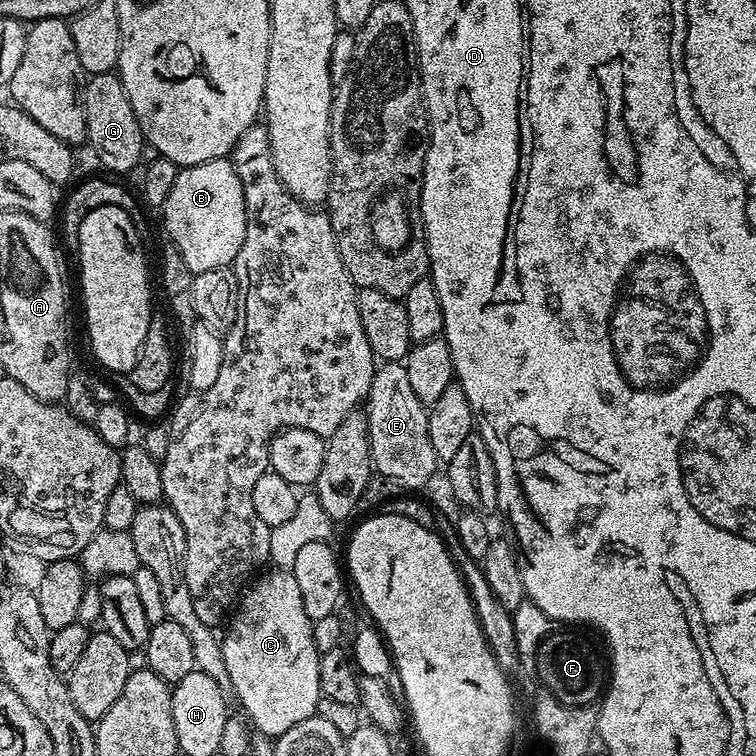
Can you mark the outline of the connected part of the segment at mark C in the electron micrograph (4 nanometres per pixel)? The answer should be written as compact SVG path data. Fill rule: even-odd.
M291 570L271 571L265 571L239 597L223 629L220 649L222 658L226 658L232 692L244 707L243 715L259 735L275 738L286 734L290 726L298 726L298 722L316 715L322 695L322 653L314 646L313 620L306 614L306 606L302 606L294 574Z

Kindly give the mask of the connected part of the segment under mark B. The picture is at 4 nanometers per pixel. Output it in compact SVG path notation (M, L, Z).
M231 159L180 168L162 215L167 239L181 252L182 261L193 274L235 265L242 238L246 238L246 198Z

